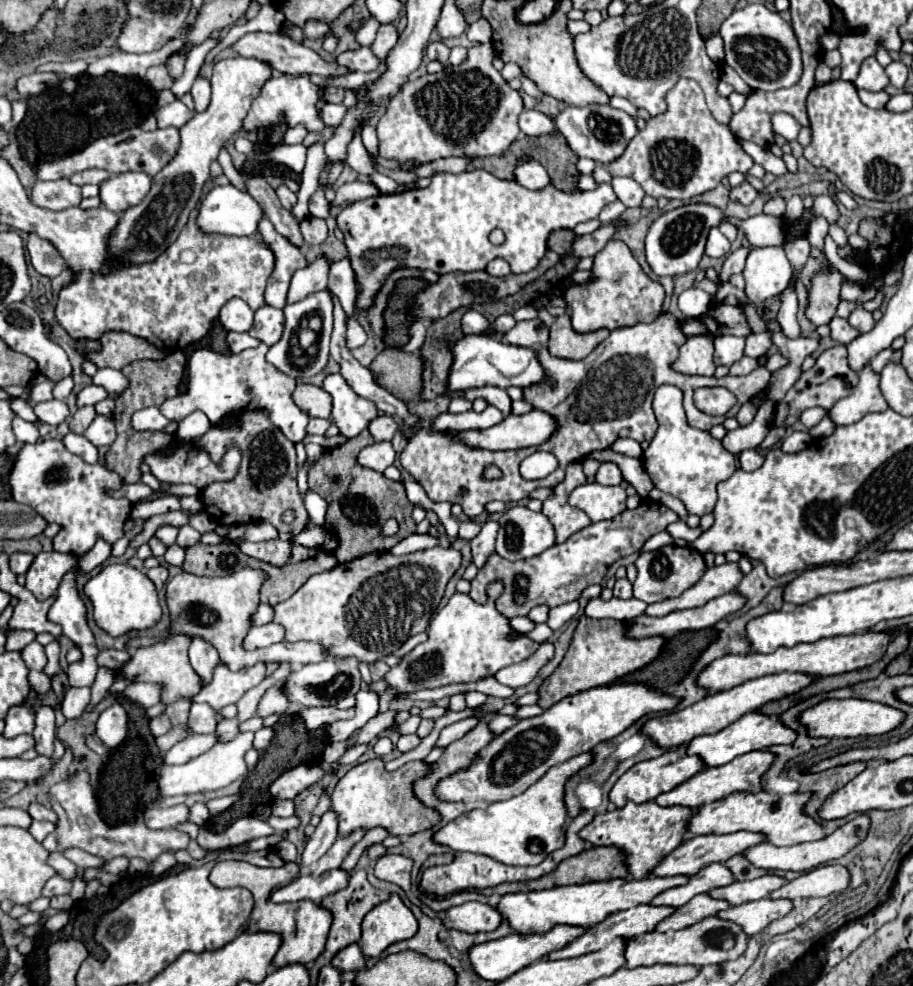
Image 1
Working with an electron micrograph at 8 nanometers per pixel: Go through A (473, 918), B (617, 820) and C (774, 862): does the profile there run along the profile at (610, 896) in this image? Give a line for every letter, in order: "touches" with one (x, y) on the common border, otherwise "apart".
A: touches (499, 912)
B: touches (640, 879)
C: apart

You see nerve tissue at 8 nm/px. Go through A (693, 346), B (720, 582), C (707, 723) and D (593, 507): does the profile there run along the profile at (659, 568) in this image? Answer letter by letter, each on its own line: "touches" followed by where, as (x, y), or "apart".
A: apart
B: touches (683, 592)
C: apart
D: apart

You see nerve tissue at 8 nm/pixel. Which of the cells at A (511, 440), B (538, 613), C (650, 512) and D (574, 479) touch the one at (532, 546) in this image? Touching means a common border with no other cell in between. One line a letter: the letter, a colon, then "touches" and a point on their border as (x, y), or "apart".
A: apart
B: apart
C: touches (526, 557)
D: touches (552, 524)

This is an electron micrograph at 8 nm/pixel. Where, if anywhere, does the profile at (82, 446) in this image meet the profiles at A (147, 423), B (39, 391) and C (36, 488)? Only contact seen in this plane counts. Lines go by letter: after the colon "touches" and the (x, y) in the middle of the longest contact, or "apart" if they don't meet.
A: apart
B: apart
C: touches (75, 454)

